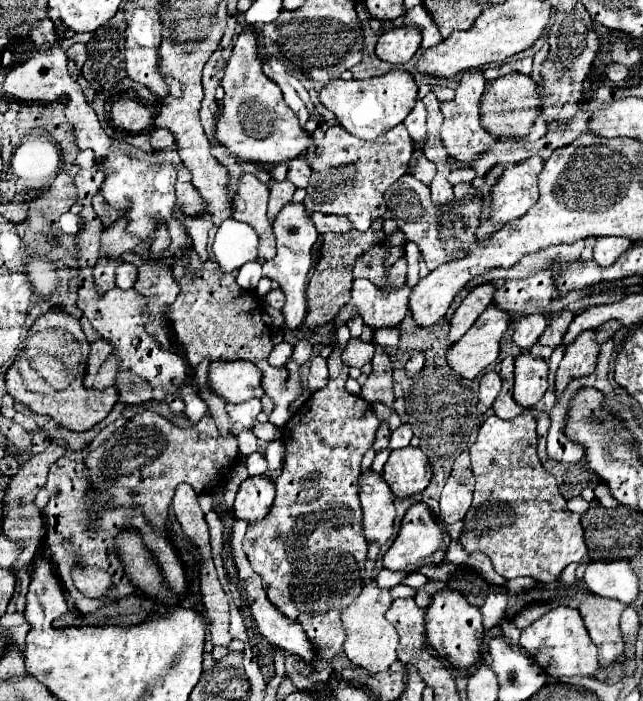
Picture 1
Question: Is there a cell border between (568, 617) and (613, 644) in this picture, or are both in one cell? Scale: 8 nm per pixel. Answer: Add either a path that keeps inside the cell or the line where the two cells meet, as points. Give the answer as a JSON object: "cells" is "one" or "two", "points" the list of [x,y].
{"cells":"two","points":[[553,608],[565,605],[576,608],[581,613],[585,626],[591,635],[591,640],[597,645],[599,664],[602,667]]}

